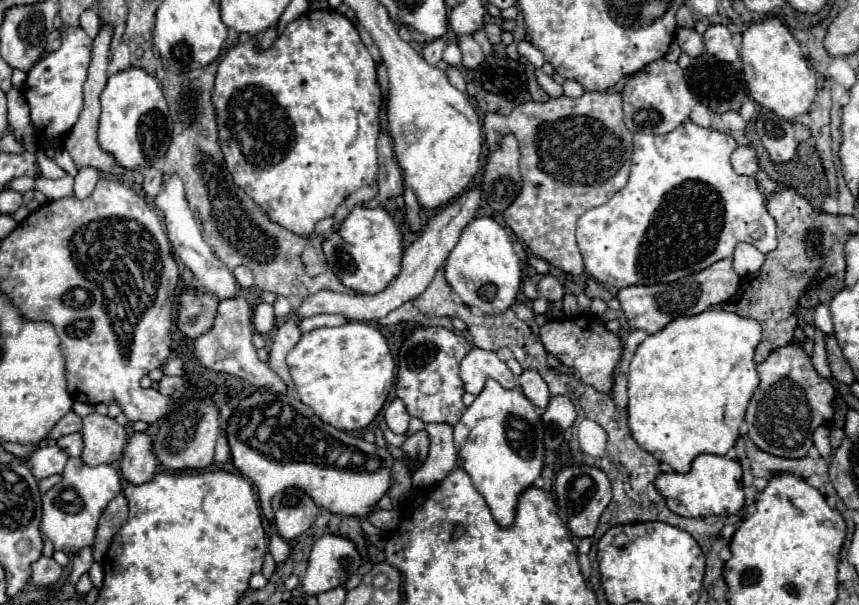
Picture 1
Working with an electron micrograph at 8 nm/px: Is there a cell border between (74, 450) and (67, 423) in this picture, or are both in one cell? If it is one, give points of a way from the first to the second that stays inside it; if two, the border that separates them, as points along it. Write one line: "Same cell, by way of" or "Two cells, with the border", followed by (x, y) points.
Two cells, with the border (56, 443), (58, 441), (58, 438), (80, 431)

